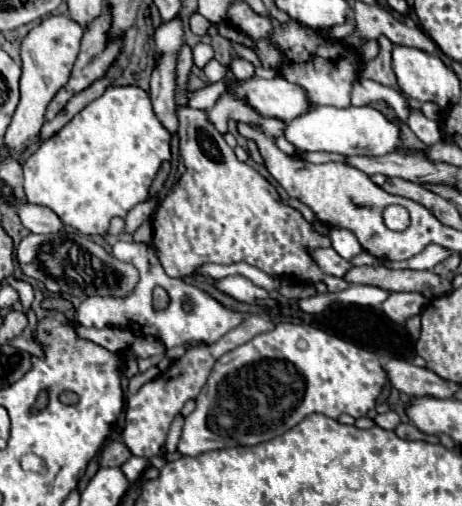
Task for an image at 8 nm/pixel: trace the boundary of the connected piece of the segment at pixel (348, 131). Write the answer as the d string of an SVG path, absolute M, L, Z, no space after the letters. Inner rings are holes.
M311 107L307 113L285 123L283 135L301 153L309 151L331 151L341 155L385 155L397 149L401 143L399 127L389 123L383 113L373 107Z

